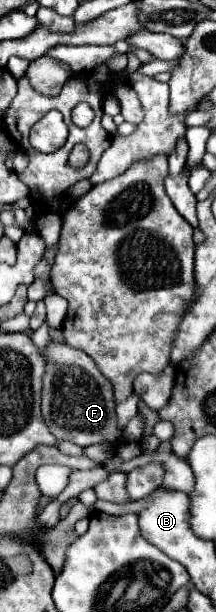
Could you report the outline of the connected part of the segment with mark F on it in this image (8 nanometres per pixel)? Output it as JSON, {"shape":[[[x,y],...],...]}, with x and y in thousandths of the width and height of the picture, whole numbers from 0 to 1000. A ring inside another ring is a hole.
{"shape":[[[236,560],[199,570],[218,587],[218,606],[199,616],[199,681],[227,704],[282,721],[310,717],[366,730],[449,724],[560,724],[569,708],[532,678],[532,649],[514,623],[458,606],[440,590],[366,570],[310,567],[310,560]]]}

